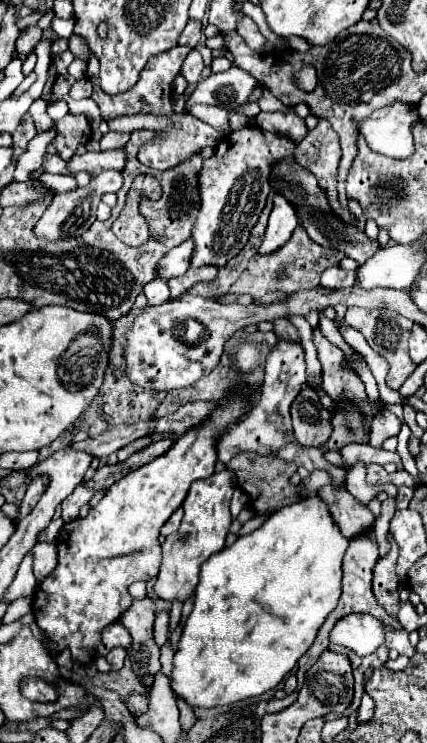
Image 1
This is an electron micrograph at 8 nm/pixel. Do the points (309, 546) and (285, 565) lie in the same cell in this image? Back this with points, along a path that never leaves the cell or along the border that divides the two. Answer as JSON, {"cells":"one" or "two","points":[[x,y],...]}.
{"cells":"one","points":[[298,559]]}

